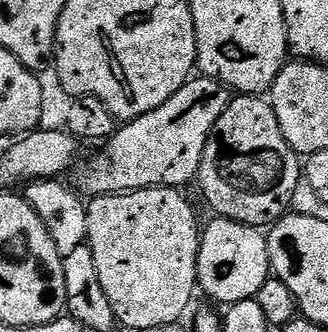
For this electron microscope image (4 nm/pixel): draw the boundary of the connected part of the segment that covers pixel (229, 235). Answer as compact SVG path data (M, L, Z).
M212 217L212 222L202 227L197 260L197 283L215 302L229 307L237 300L255 298L261 292L261 284L272 277L267 234L258 226L246 226L228 218Z

